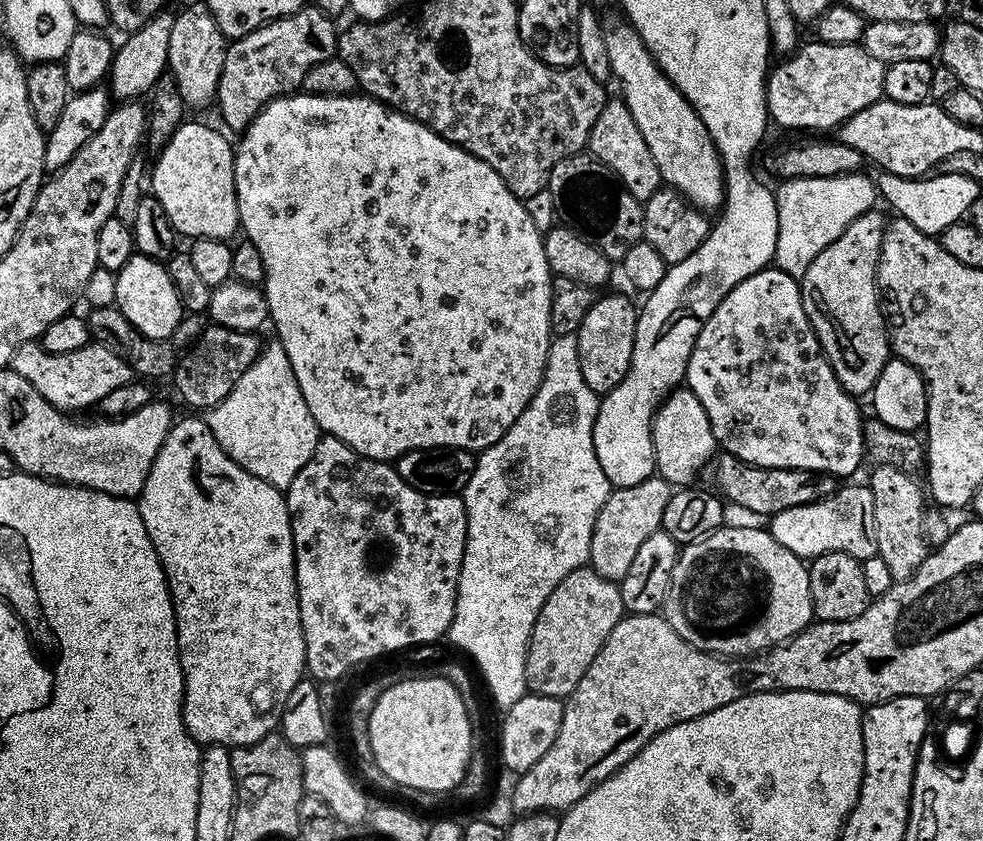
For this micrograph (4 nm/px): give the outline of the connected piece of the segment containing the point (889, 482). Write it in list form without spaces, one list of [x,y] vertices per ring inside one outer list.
[[[876,466],[871,469],[872,477],[866,480],[866,487],[870,490],[870,494],[874,498],[874,538],[876,539],[876,555],[882,558],[882,562],[886,562],[887,568],[890,570],[893,581],[897,580],[909,580],[911,576],[916,573],[918,566],[922,566],[924,559],[928,557],[930,551],[930,544],[924,541],[924,496],[926,500],[926,492],[923,487],[920,488],[915,484],[913,477],[909,473],[903,472],[902,470],[894,470],[894,466]]]

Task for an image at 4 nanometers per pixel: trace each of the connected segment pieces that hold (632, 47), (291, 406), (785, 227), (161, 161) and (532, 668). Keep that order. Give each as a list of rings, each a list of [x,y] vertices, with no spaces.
[[[627,22],[609,27],[604,33],[606,51],[610,54],[612,75],[620,79],[624,104],[634,114],[634,123],[642,133],[650,154],[658,165],[660,179],[676,189],[688,203],[701,210],[716,208],[726,200],[726,168],[718,150],[694,106],[675,88],[660,69],[635,28]]]
[[[269,340],[250,370],[238,378],[234,390],[207,409],[206,419],[210,434],[218,438],[218,446],[242,470],[262,478],[262,482],[270,482],[270,486],[287,490],[298,470],[310,462],[310,454],[314,454],[322,433],[314,422],[314,414],[310,414],[310,406],[306,406],[306,398],[302,398],[302,390],[298,390],[298,378],[294,378],[286,350],[279,340]]]
[[[848,172],[845,176],[830,178],[799,176],[796,180],[784,180],[781,185],[781,188],[777,187],[774,192],[776,198],[774,264],[786,274],[797,278],[806,274],[810,262],[814,262],[814,258],[818,258],[818,254],[822,254],[822,250],[826,250],[826,246],[830,246],[830,242],[834,242],[834,238],[838,238],[838,234],[842,234],[842,230],[846,230],[846,226],[850,226],[854,218],[873,211],[875,204],[872,203],[877,203],[878,200],[875,183],[871,179],[867,180],[860,172]]]
[[[184,122],[150,168],[151,195],[162,202],[166,218],[181,237],[231,241],[240,228],[234,186],[234,144],[219,127]]]
[[[590,566],[570,570],[554,590],[550,590],[550,598],[538,610],[538,618],[534,622],[534,630],[530,634],[528,653],[526,654],[526,674],[524,683],[528,692],[537,692],[543,696],[567,698],[586,674],[587,667],[594,656],[601,650],[606,638],[614,630],[614,626],[626,615],[620,585],[615,580],[602,578]]]

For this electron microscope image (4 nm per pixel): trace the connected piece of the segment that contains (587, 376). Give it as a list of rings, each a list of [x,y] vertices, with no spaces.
[[[612,292],[609,296],[597,295],[590,310],[586,310],[586,318],[582,318],[582,326],[578,326],[575,335],[578,342],[578,367],[582,370],[586,386],[590,386],[590,390],[594,390],[599,397],[618,387],[630,370],[637,315],[637,305],[632,305],[630,297]]]

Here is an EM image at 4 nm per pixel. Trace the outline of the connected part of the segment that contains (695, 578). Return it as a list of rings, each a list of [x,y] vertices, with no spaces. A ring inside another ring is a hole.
[[[721,526],[715,532],[695,540],[693,544],[683,545],[679,549],[674,574],[670,578],[668,593],[664,599],[662,615],[665,620],[674,626],[678,635],[690,646],[694,646],[703,652],[713,652],[715,656],[721,658],[743,658],[745,656],[756,656],[768,648],[775,648],[778,644],[784,644],[792,636],[796,636],[803,628],[813,623],[814,613],[812,611],[812,599],[810,598],[810,578],[808,577],[808,564],[801,557],[794,555],[782,542],[773,538],[771,531],[760,528],[728,528]]]

